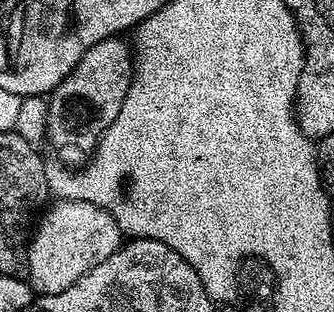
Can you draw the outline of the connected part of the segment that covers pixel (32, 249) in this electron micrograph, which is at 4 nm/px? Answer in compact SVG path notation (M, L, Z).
M62 199L54 203L56 205L51 210L48 208L38 218L27 246L25 277L39 295L65 291L65 287L81 279L81 275L97 267L97 263L105 263L105 259L117 252L125 241L117 222L93 203Z

